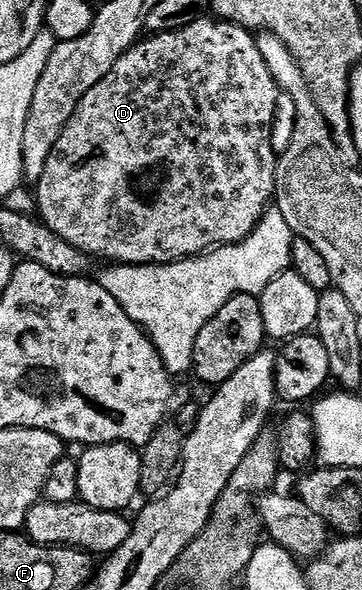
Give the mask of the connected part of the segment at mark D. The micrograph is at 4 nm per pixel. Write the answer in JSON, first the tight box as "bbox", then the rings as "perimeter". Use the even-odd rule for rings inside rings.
{"bbox":[34,18,282,264],"perimeter":[[[201,18],[195,20],[193,24],[188,24],[184,28],[179,28],[173,32],[157,32],[141,39],[136,47],[129,49],[122,54],[114,63],[113,69],[96,86],[89,90],[88,93],[79,102],[77,109],[74,110],[73,117],[66,122],[66,126],[61,131],[61,136],[54,142],[54,148],[47,159],[46,170],[42,173],[42,178],[34,186],[36,192],[36,204],[40,207],[38,211],[39,219],[47,226],[58,238],[66,238],[70,246],[78,246],[87,256],[95,258],[97,261],[108,260],[104,262],[115,262],[118,264],[173,264],[175,260],[187,260],[189,256],[199,256],[202,252],[211,252],[212,249],[220,247],[221,244],[237,244],[242,242],[258,226],[258,222],[268,211],[276,195],[276,162],[278,159],[277,149],[272,149],[272,123],[276,120],[276,103],[282,100],[282,93],[277,88],[270,70],[266,70],[266,62],[262,54],[258,54],[255,35],[249,29],[244,28],[241,24],[232,24],[228,20],[219,18]]]}

